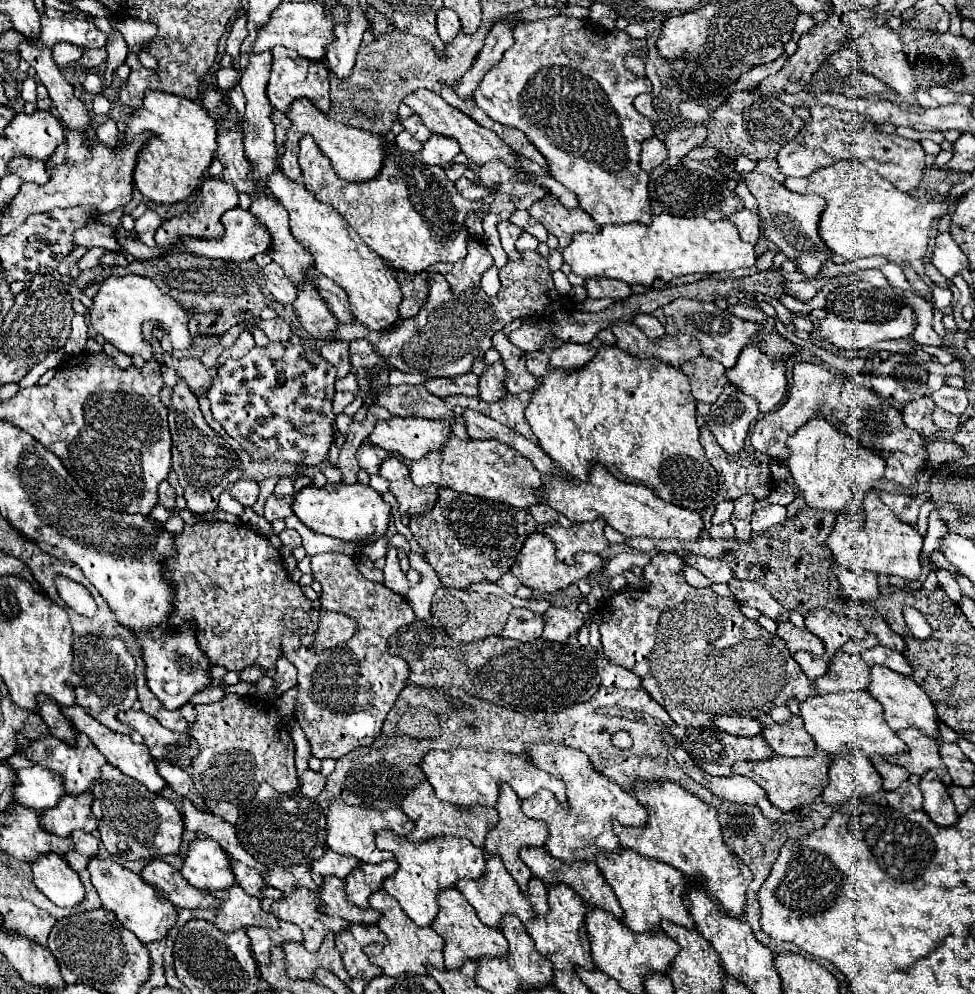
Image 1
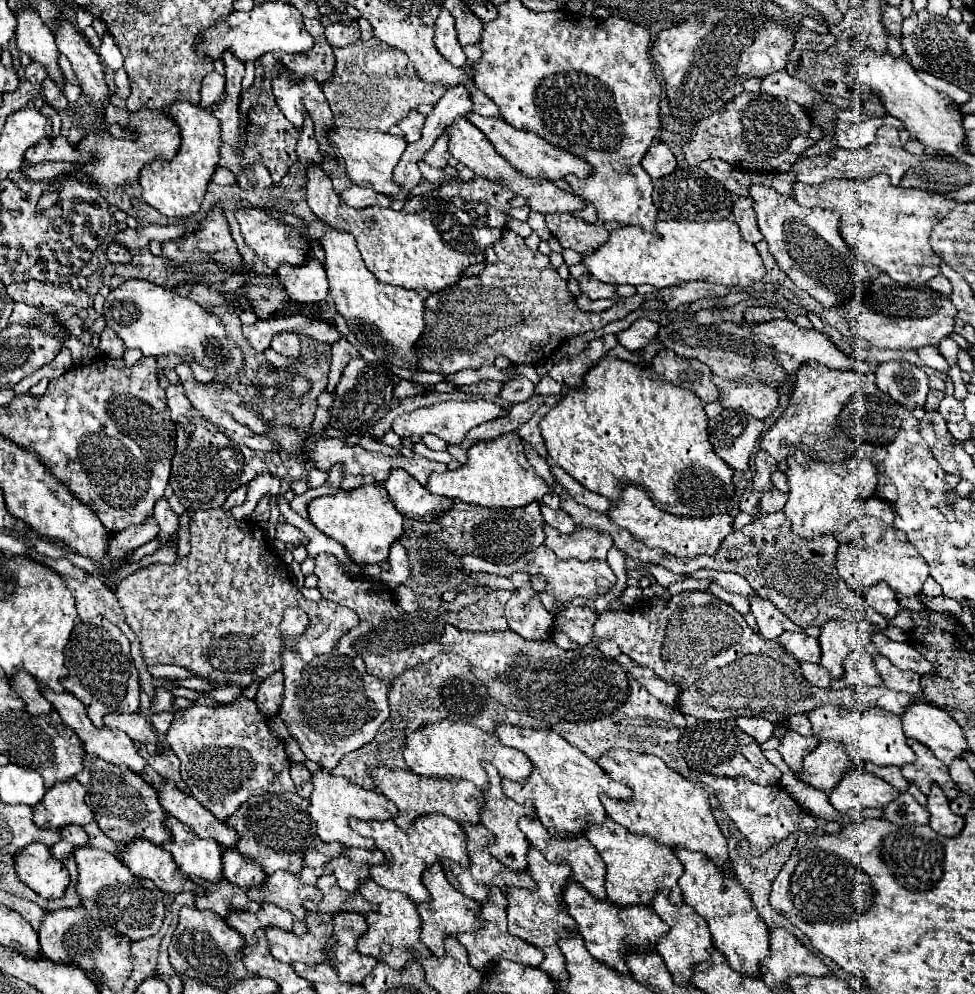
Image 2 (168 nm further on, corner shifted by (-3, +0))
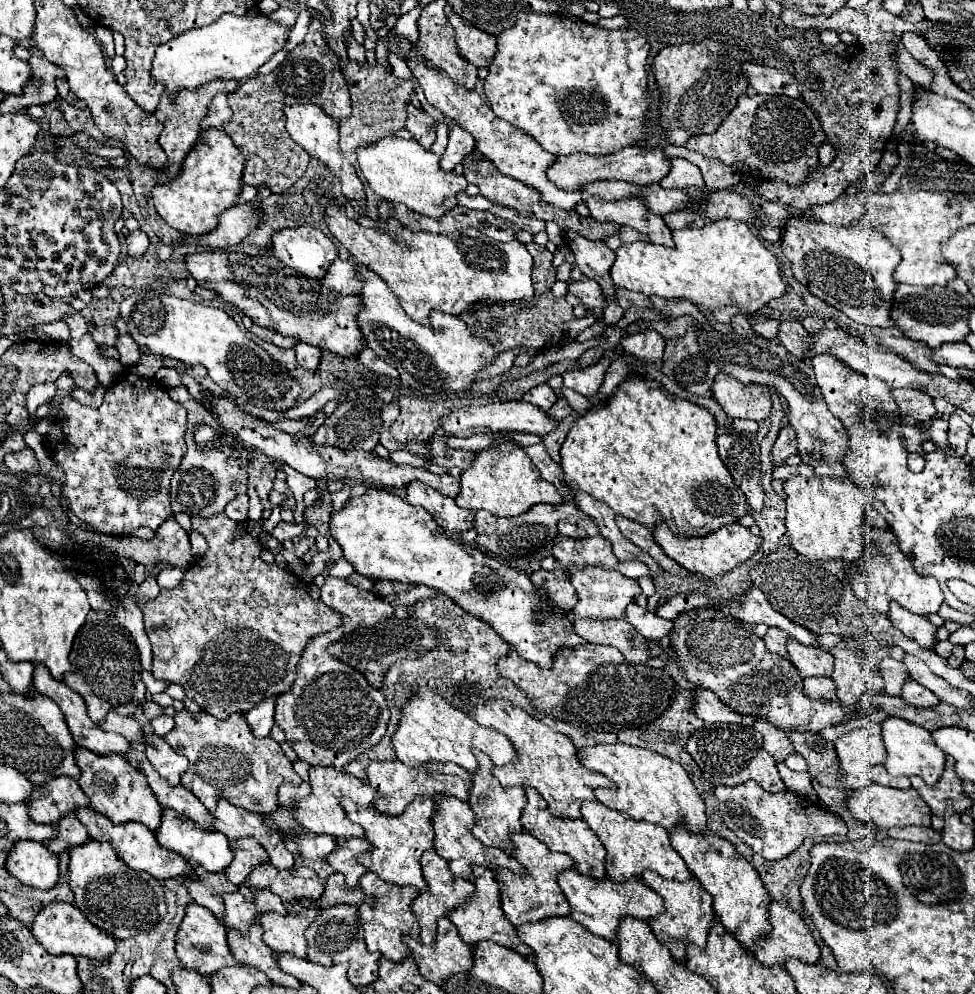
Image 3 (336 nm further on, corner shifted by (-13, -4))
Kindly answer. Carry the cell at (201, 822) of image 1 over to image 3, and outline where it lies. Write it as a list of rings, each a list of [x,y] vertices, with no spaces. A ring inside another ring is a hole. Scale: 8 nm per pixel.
[[[142,760],[140,770],[146,774],[146,780],[150,784],[150,788],[154,790],[158,802],[166,808],[176,810],[178,814],[190,818],[192,822],[200,824],[202,828],[212,828],[212,814],[204,808],[204,804],[190,794],[186,788],[182,786],[170,786],[152,766],[148,760]]]

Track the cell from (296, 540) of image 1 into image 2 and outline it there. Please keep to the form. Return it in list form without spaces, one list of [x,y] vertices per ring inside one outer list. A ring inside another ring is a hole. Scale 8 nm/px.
[[[286,522],[286,524],[278,524],[276,526],[276,538],[282,540],[282,542],[286,542],[286,544],[294,544],[296,540],[302,540],[304,534],[296,526],[292,526],[292,524]]]

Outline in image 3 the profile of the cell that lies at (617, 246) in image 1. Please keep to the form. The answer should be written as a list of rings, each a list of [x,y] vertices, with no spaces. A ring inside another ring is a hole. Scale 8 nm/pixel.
[[[720,218],[704,228],[682,228],[673,231],[672,238],[674,248],[652,242],[624,244],[616,250],[616,262],[610,270],[612,282],[618,288],[644,296],[688,298],[706,310],[716,310],[714,318],[724,324],[736,314],[760,312],[772,298],[780,298],[786,290],[776,256],[740,220]],[[728,306],[738,306],[738,310],[720,310]]]

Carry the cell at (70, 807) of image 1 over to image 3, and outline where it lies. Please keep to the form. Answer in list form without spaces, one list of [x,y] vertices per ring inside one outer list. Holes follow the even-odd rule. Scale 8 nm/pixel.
[[[54,778],[48,784],[36,786],[28,802],[28,814],[38,824],[58,824],[76,808],[90,808],[88,796],[74,778]]]

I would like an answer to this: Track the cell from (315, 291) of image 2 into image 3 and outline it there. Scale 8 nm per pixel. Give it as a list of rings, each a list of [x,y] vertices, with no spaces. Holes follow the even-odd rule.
[[[334,260],[330,264],[328,276],[320,280],[322,286],[336,292],[336,296],[348,296],[354,292],[360,292],[360,280],[356,280],[356,268],[352,260]]]

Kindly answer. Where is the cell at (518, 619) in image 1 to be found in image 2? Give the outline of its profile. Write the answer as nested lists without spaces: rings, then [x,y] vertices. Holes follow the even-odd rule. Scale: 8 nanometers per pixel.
[[[524,584],[506,604],[506,618],[510,630],[526,640],[546,640],[552,634],[554,616],[540,600],[532,584]]]

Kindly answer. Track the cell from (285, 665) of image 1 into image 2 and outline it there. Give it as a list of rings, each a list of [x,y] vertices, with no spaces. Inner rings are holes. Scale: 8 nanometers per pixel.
[[[276,672],[274,676],[266,678],[256,694],[256,704],[262,716],[272,718],[278,714],[280,702],[282,702],[282,692],[284,692],[284,676],[282,672]]]

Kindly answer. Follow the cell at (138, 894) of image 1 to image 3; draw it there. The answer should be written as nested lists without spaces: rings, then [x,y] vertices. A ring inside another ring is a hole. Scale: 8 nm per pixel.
[[[88,840],[70,852],[70,886],[80,908],[92,924],[118,940],[132,938],[156,928],[166,916],[164,886],[150,874],[128,868],[106,842]]]

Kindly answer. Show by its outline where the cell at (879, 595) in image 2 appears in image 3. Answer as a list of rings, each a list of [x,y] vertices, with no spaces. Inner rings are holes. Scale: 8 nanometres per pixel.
[[[892,602],[888,610],[888,620],[908,638],[916,640],[922,648],[934,648],[934,624],[930,624],[924,616],[916,616],[902,608],[900,604]]]

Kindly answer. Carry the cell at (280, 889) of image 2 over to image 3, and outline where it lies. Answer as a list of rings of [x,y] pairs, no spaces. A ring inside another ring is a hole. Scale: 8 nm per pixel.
[[[260,864],[256,866],[256,870],[250,872],[246,884],[252,888],[252,890],[270,890],[274,894],[278,894],[282,899],[287,911],[290,911],[290,903],[292,900],[320,900],[322,896],[322,890],[324,890],[324,884],[320,882],[320,878],[314,874],[312,868],[308,866],[298,866],[298,868],[292,868],[292,870],[278,870],[274,868],[272,864]]]

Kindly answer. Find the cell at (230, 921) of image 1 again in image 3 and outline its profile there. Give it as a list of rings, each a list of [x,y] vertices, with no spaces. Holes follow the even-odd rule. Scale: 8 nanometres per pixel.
[[[206,872],[204,878],[198,878],[198,880],[184,880],[188,892],[192,894],[194,902],[212,910],[212,914],[216,914],[218,918],[224,918],[224,900],[222,900],[222,894],[224,892],[240,892],[246,900],[252,900],[254,898],[254,892],[240,884],[232,884],[226,880],[224,872],[218,872],[218,874],[210,874]]]

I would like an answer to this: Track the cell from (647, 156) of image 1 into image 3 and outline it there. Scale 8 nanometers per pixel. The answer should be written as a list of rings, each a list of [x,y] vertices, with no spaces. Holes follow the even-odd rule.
[[[668,158],[670,172],[660,180],[662,188],[704,188],[702,172],[698,166],[684,158]]]

